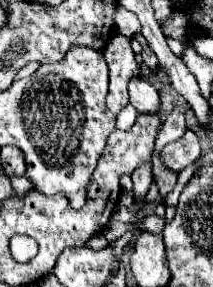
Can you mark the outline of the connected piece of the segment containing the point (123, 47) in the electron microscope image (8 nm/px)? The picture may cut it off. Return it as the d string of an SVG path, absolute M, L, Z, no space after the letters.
M114 34L104 48L104 56L110 68L110 92L108 92L108 108L118 114L128 104L128 82L138 76L138 64L134 60L134 52L130 48L130 38L124 34Z

